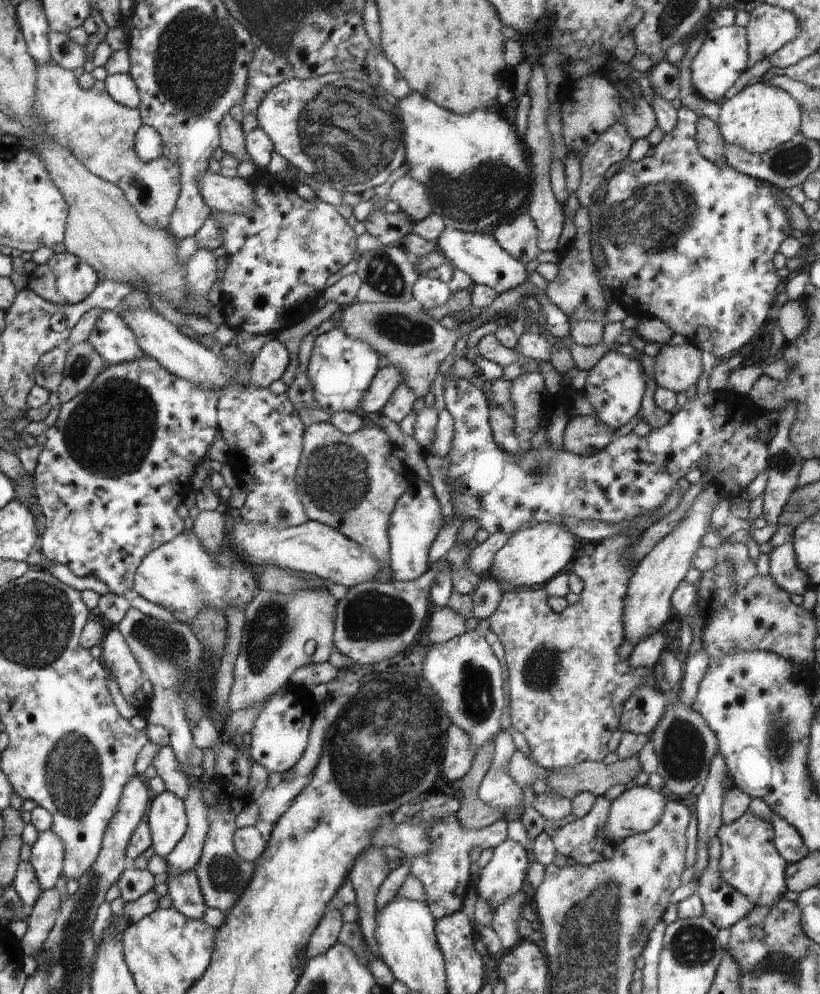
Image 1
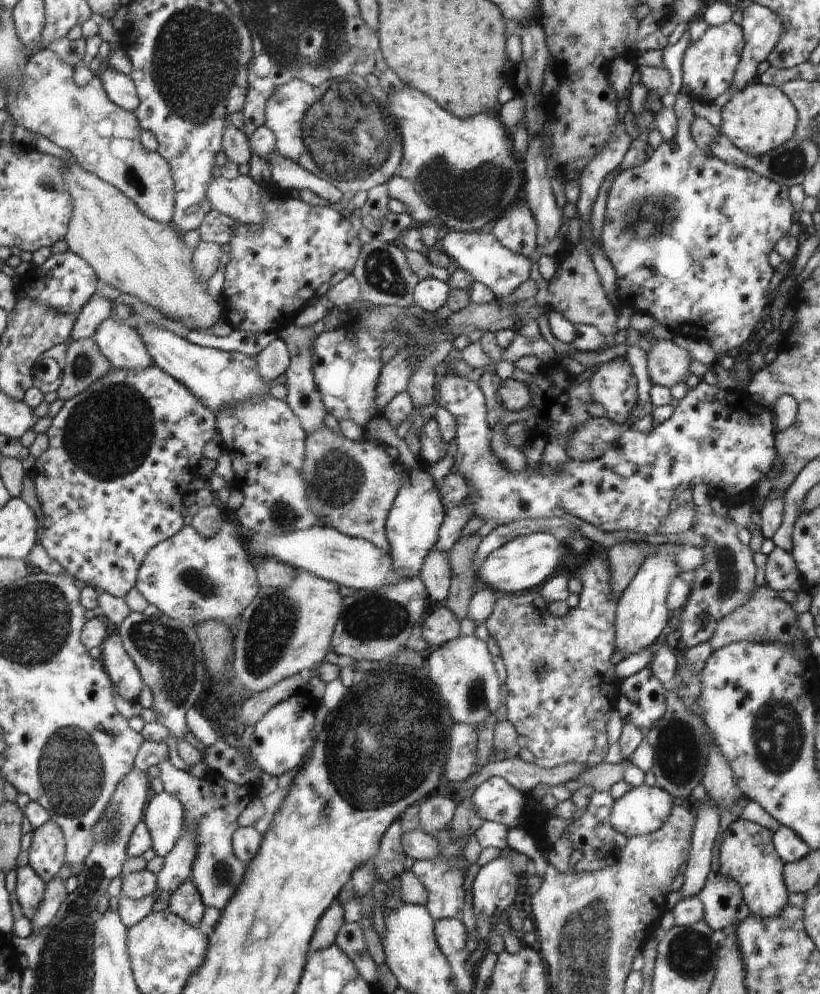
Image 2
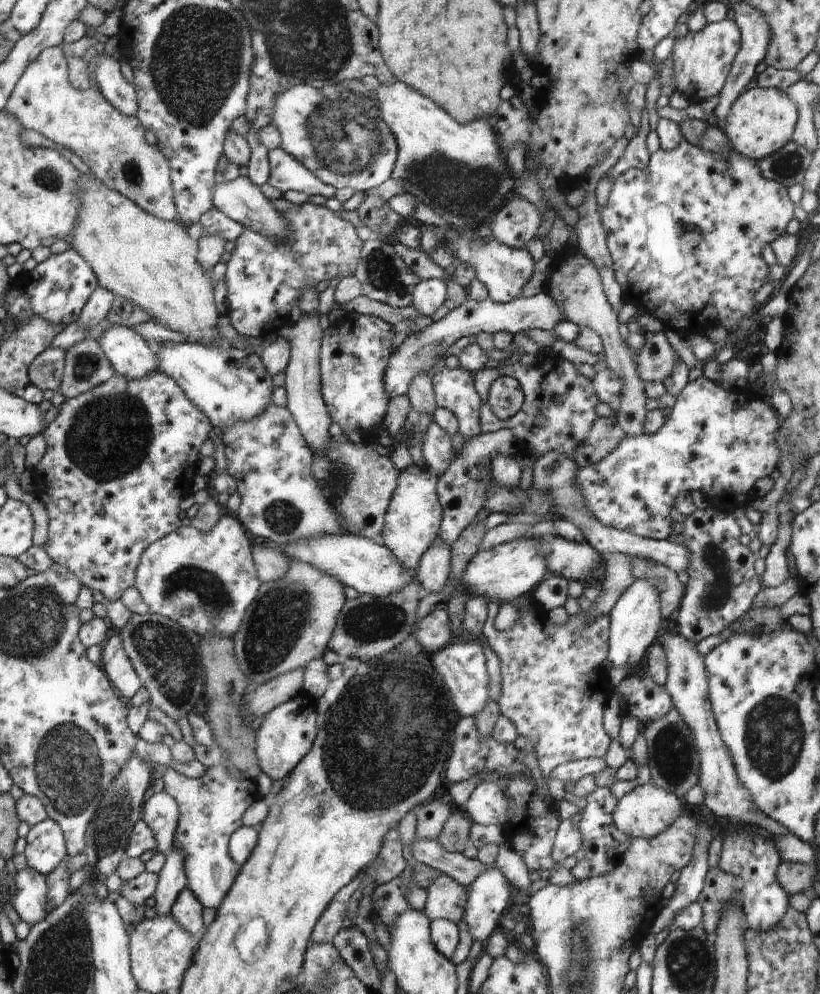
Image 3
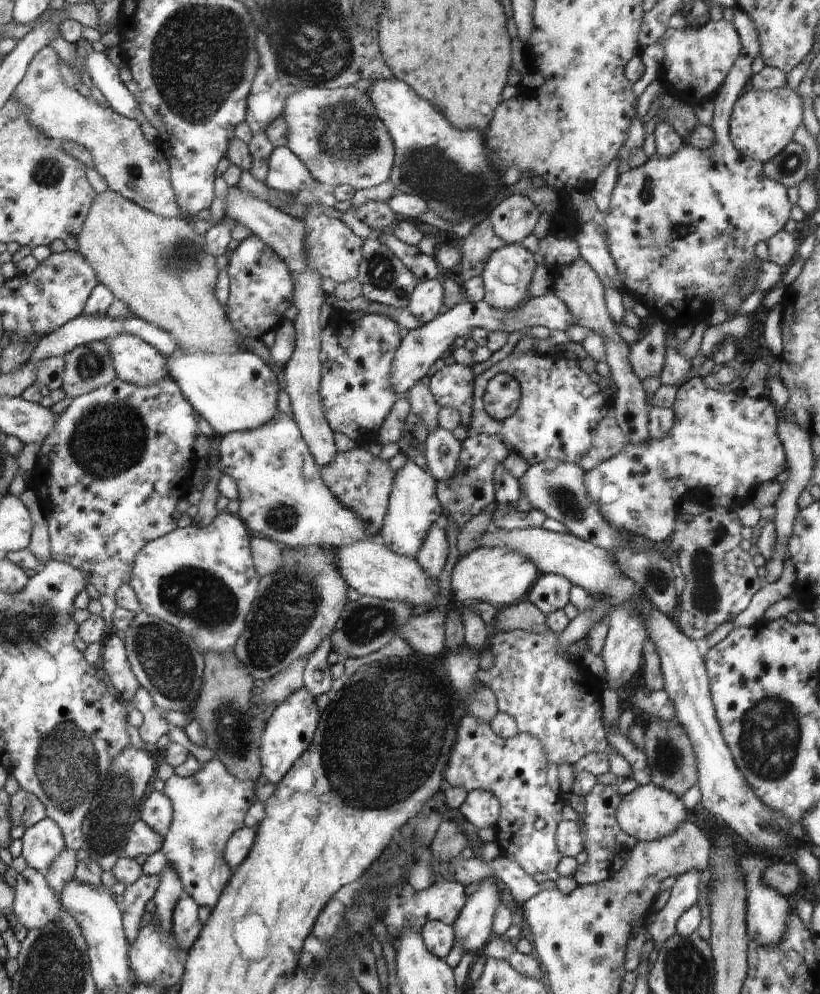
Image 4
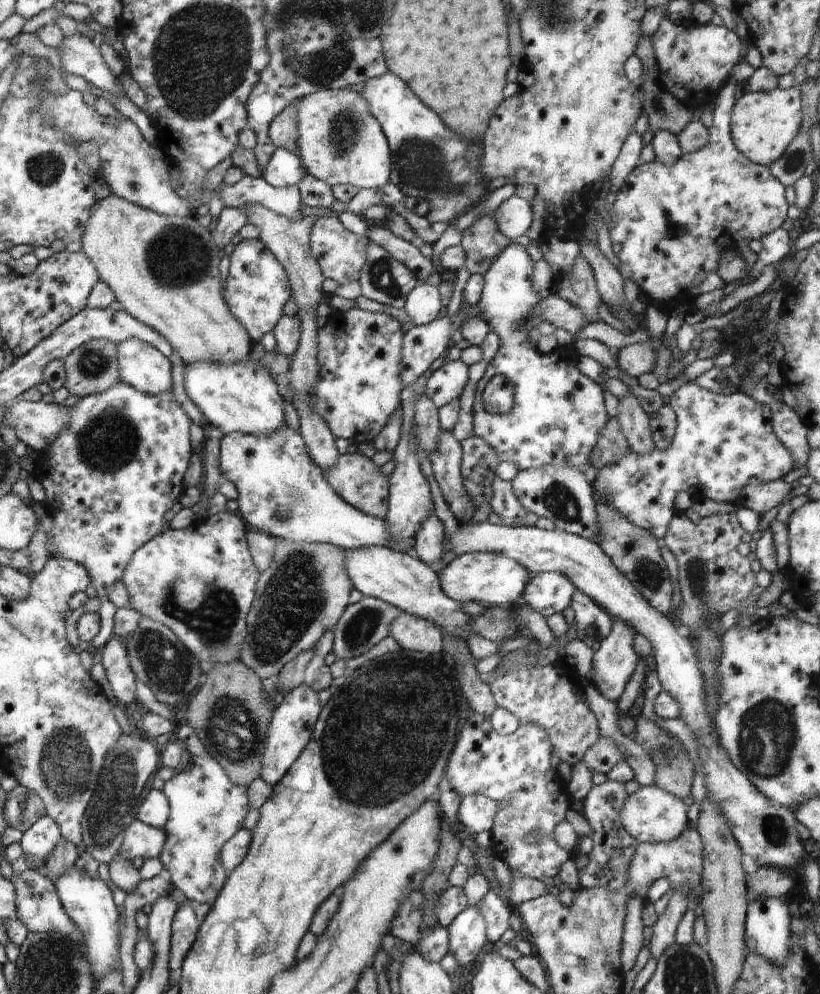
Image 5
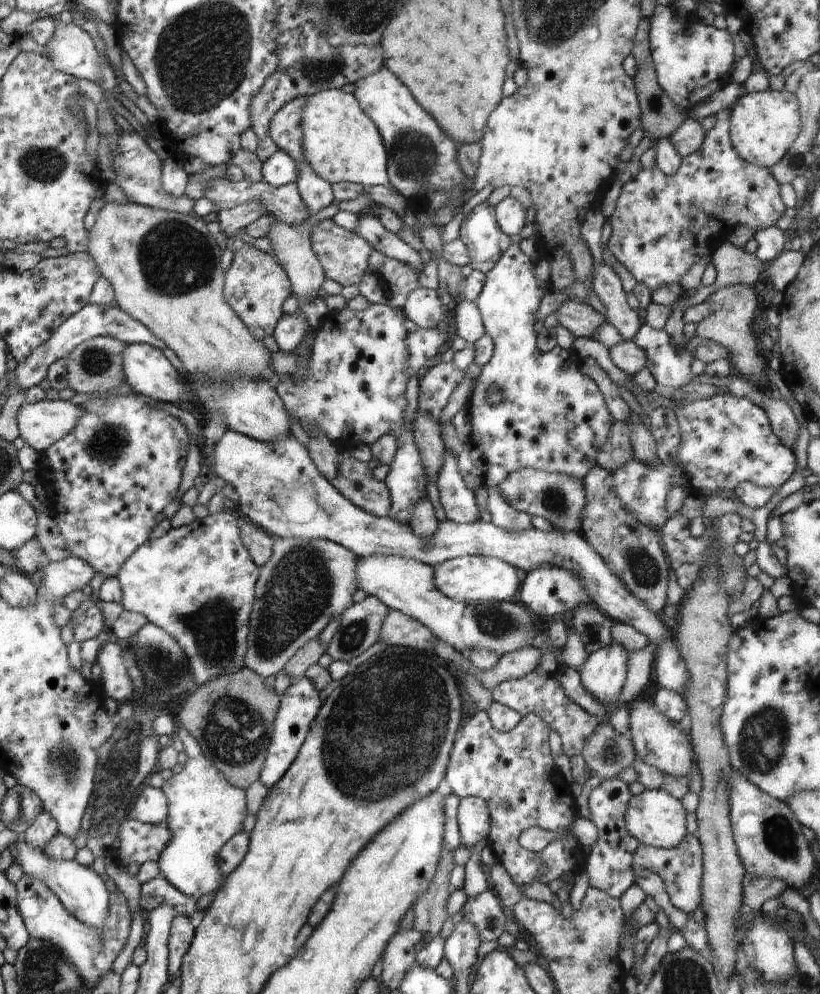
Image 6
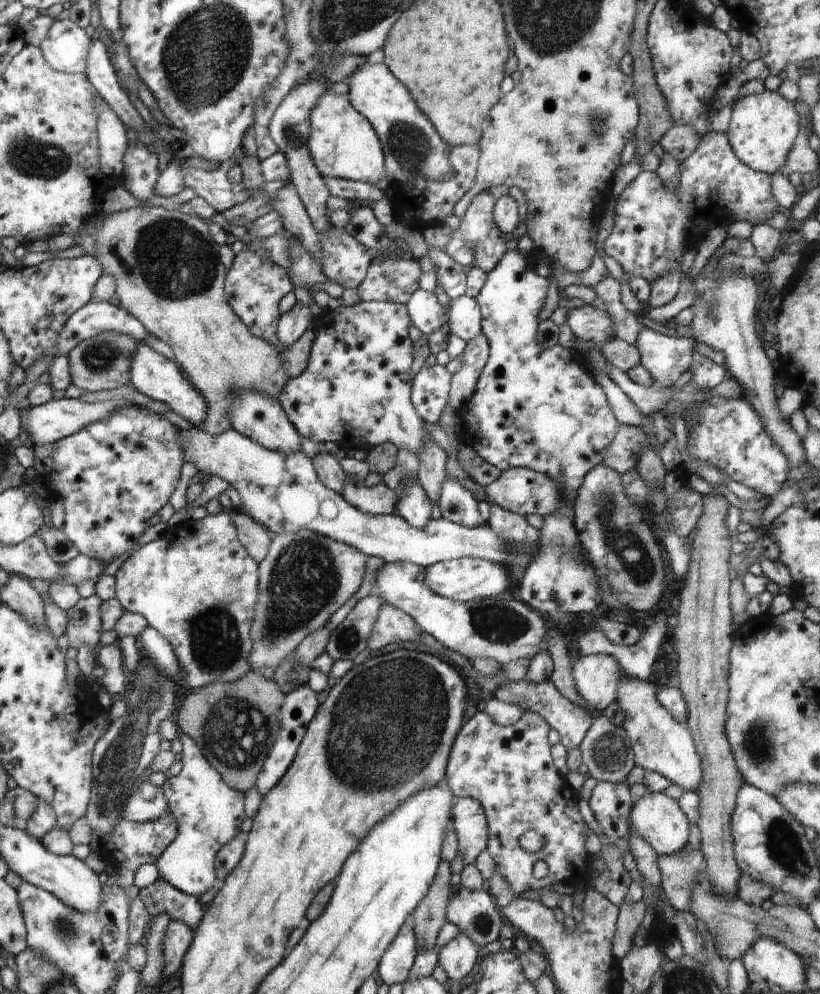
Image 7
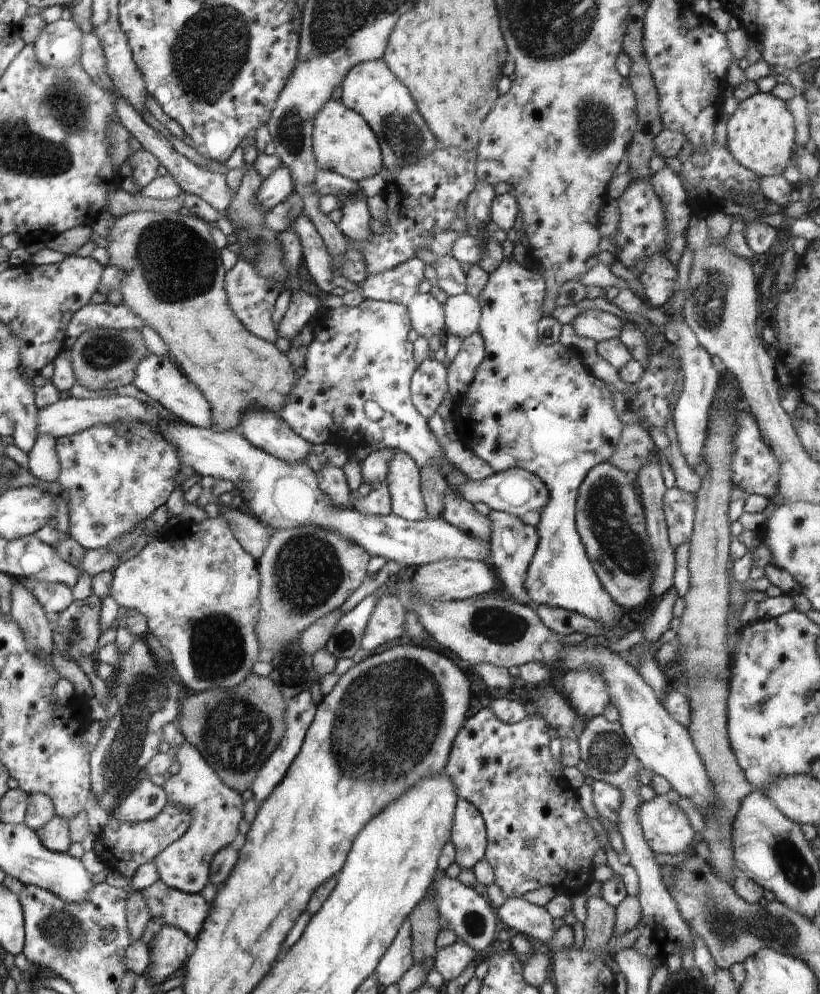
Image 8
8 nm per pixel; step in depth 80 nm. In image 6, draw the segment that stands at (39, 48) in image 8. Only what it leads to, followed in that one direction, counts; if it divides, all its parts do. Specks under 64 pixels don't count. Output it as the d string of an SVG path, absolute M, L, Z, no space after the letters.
M69 23L67 25L57 24L54 34L50 40L45 44L47 56L60 72L73 76L76 79L86 79L92 82L97 82L98 76L98 61L99 54L94 47L92 37L76 24Z

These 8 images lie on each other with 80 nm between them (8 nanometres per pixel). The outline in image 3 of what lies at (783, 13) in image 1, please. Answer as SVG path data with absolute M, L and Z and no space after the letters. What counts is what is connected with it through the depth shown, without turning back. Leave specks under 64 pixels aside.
M735 2L730 4L730 8L734 9L734 22L738 25L741 32L741 47L737 52L733 63L731 64L730 72L726 77L724 86L720 90L719 102L714 109L714 115L716 117L715 127L720 130L724 130L727 115L730 111L734 101L746 90L746 85L756 76L756 65L764 60L766 49L771 39L771 32L769 29L769 23L764 18L763 14L759 12L757 8L751 7L748 3Z

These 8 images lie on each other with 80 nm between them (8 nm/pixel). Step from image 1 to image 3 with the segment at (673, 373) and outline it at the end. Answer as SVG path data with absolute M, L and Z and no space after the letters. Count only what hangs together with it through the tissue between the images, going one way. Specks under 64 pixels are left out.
M663 331L647 334L645 343L637 350L637 373L645 382L662 382L680 361Z

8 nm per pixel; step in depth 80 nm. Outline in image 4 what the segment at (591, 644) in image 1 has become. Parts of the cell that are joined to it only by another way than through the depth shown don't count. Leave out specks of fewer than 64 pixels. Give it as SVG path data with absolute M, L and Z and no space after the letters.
M486 601L465 603L471 611L478 613L486 623L489 632L489 651L496 660L496 665L488 670L480 670L479 682L491 688L497 700L500 712L513 716L520 733L535 736L543 744L547 764L574 765L588 753L602 752L609 748L605 726L603 724L602 692L606 686L604 678L592 674L581 660L581 654L588 649L587 639L577 640L565 653L557 653L557 635L547 628L546 632L538 634L522 629L494 632L489 624L495 620L498 608Z

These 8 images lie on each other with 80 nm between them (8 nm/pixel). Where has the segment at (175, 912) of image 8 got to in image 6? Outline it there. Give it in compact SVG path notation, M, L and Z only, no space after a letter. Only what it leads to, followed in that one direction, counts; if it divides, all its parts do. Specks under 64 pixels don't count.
M153 878L141 885L139 903L146 913L156 907L168 905L176 908L176 914L191 916L197 919L202 913L196 907L197 900L176 888L172 882L164 878Z

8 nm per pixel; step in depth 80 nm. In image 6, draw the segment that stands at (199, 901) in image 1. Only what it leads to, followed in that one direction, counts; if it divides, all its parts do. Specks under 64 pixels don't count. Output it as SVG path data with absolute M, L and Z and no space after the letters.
M178 915L172 919L170 934L167 938L168 943L168 974L174 977L180 970L182 956L189 952L192 946L192 936L194 936L194 926L186 915Z

